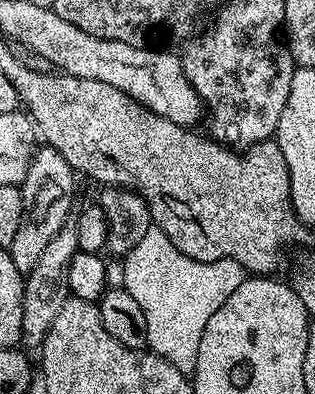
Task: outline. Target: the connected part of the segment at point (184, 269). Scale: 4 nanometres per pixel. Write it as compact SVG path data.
M153 228L134 244L134 248L129 254L123 255L124 262L124 282L123 289L138 300L138 308L142 308L142 316L146 316L146 340L148 341L147 349L151 353L157 354L159 358L164 358L178 372L186 375L193 375L196 372L198 364L198 344L202 344L202 332L206 332L206 323L209 322L210 316L230 300L230 296L238 289L238 284L242 284L246 277L244 266L232 258L223 258L213 262L203 262L194 260L186 256L175 242L168 237L166 232L158 228Z

